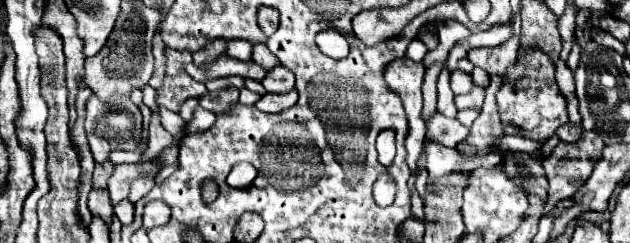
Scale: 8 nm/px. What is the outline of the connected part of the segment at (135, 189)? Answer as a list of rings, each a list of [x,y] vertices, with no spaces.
[[[144,176],[144,178],[134,180],[132,186],[130,186],[130,196],[128,196],[128,200],[130,200],[132,204],[136,204],[142,196],[146,196],[146,194],[152,190],[152,186],[154,186],[154,176]]]

